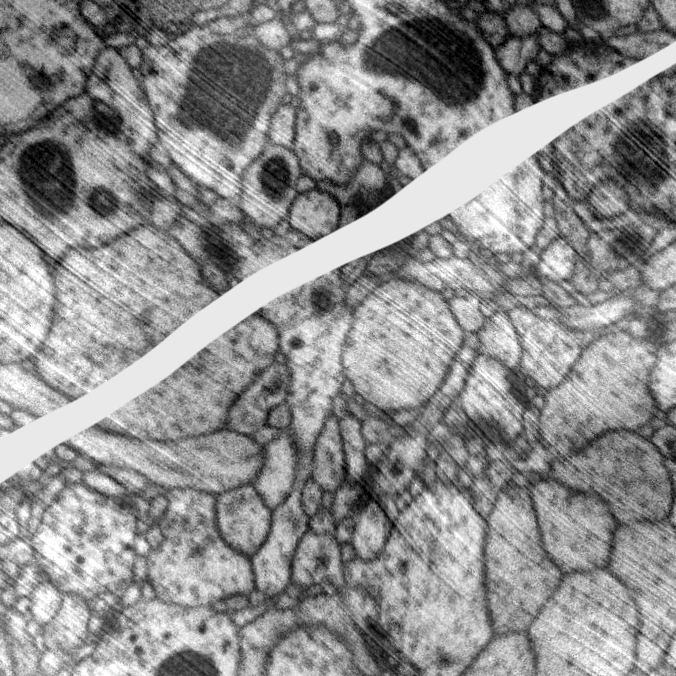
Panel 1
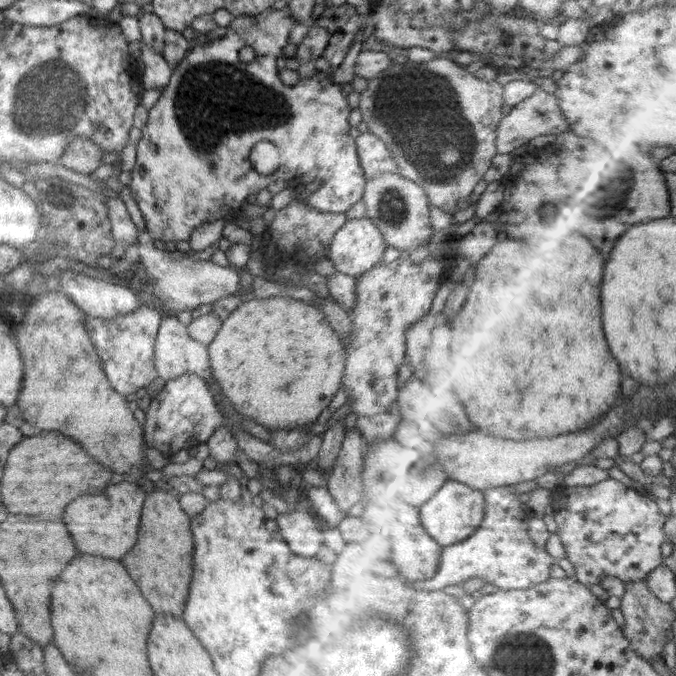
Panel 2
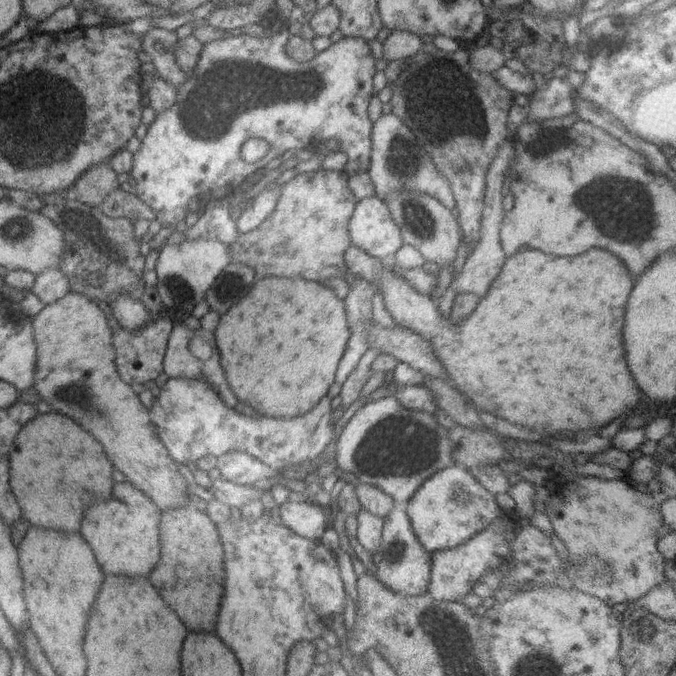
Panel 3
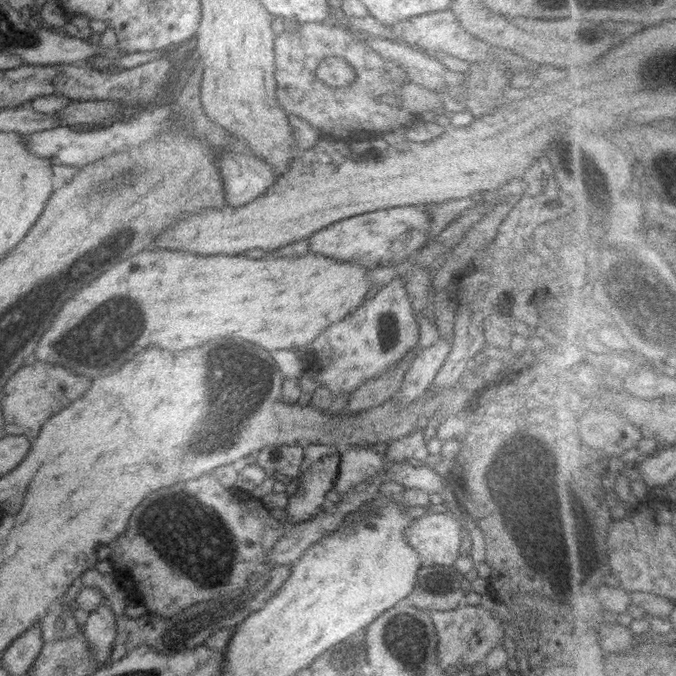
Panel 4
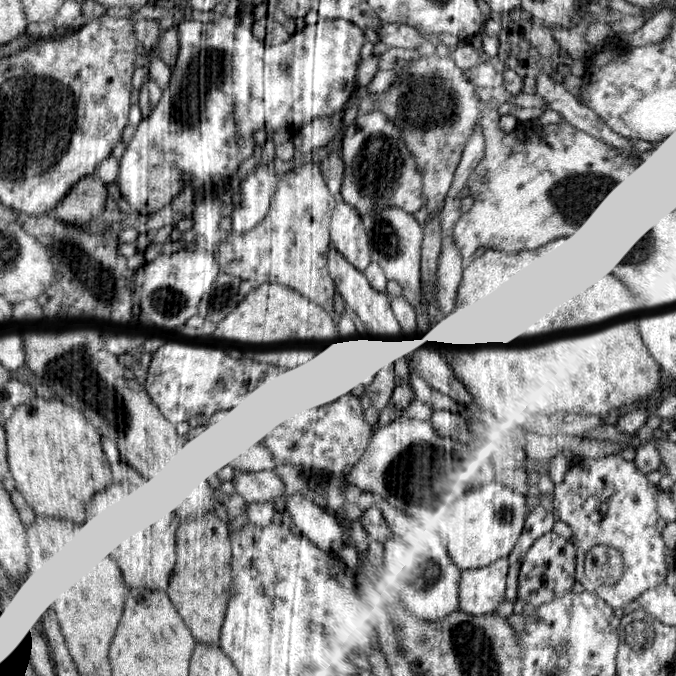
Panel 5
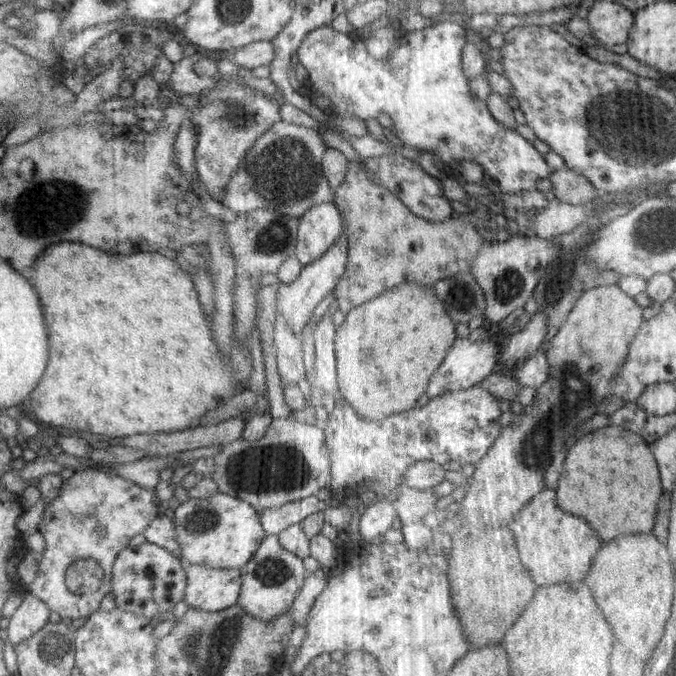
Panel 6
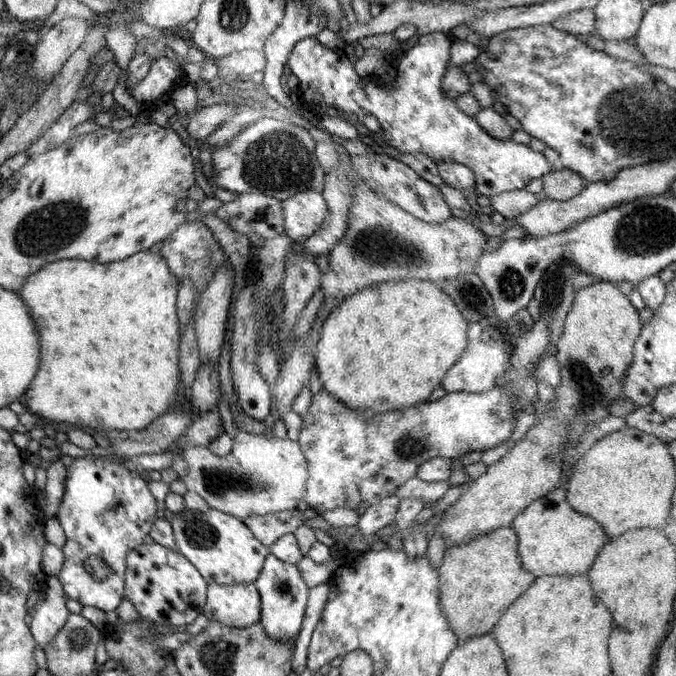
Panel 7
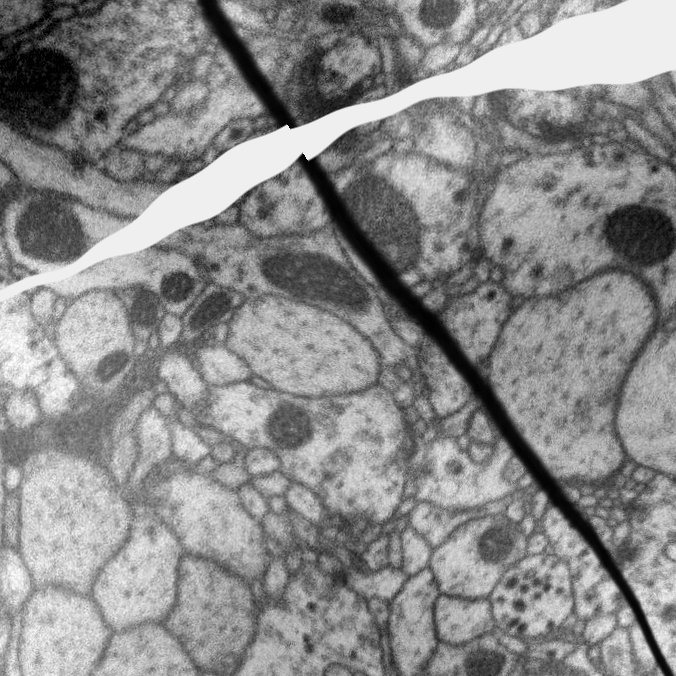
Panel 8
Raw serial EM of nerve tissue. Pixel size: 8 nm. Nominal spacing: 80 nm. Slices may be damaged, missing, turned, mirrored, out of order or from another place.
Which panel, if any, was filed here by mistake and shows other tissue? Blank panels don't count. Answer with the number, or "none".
4

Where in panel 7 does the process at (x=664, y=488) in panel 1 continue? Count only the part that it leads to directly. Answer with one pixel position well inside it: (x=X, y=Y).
(x=625, y=482)

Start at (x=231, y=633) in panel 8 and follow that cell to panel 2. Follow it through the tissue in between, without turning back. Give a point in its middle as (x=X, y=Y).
(x=161, y=565)

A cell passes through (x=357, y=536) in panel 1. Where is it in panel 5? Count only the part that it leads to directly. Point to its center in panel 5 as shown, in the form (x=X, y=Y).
(x=323, y=528)

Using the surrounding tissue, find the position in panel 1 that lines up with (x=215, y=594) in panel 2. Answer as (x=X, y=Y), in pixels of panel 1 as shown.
(x=455, y=613)

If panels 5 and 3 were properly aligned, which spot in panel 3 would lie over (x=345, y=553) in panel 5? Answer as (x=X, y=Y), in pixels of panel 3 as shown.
(x=328, y=537)

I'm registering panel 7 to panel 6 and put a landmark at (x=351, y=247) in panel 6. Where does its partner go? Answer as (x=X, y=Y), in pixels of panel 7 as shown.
(x=346, y=230)

